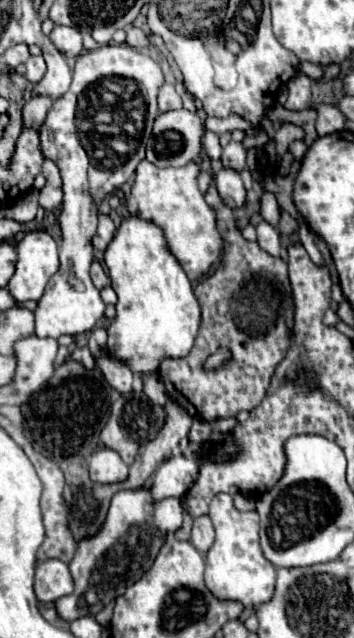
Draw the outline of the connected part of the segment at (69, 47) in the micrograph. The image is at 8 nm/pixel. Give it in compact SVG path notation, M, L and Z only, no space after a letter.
M54 26L50 40L66 58L76 58L82 52L82 34L76 28Z

